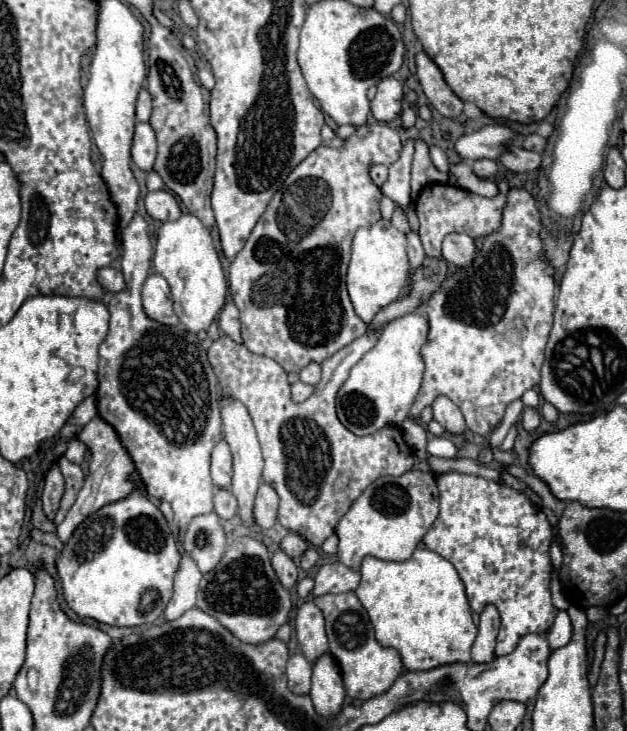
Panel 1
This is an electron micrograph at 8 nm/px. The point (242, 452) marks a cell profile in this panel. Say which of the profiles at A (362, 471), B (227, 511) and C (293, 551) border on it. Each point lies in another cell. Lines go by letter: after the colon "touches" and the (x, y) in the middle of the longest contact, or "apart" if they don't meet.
A: touches (254, 429)
B: touches (235, 501)
C: apart

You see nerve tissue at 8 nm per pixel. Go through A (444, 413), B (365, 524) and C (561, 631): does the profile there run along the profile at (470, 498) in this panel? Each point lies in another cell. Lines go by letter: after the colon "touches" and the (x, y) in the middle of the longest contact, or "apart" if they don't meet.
A: apart
B: touches (438, 512)
C: touches (552, 622)

